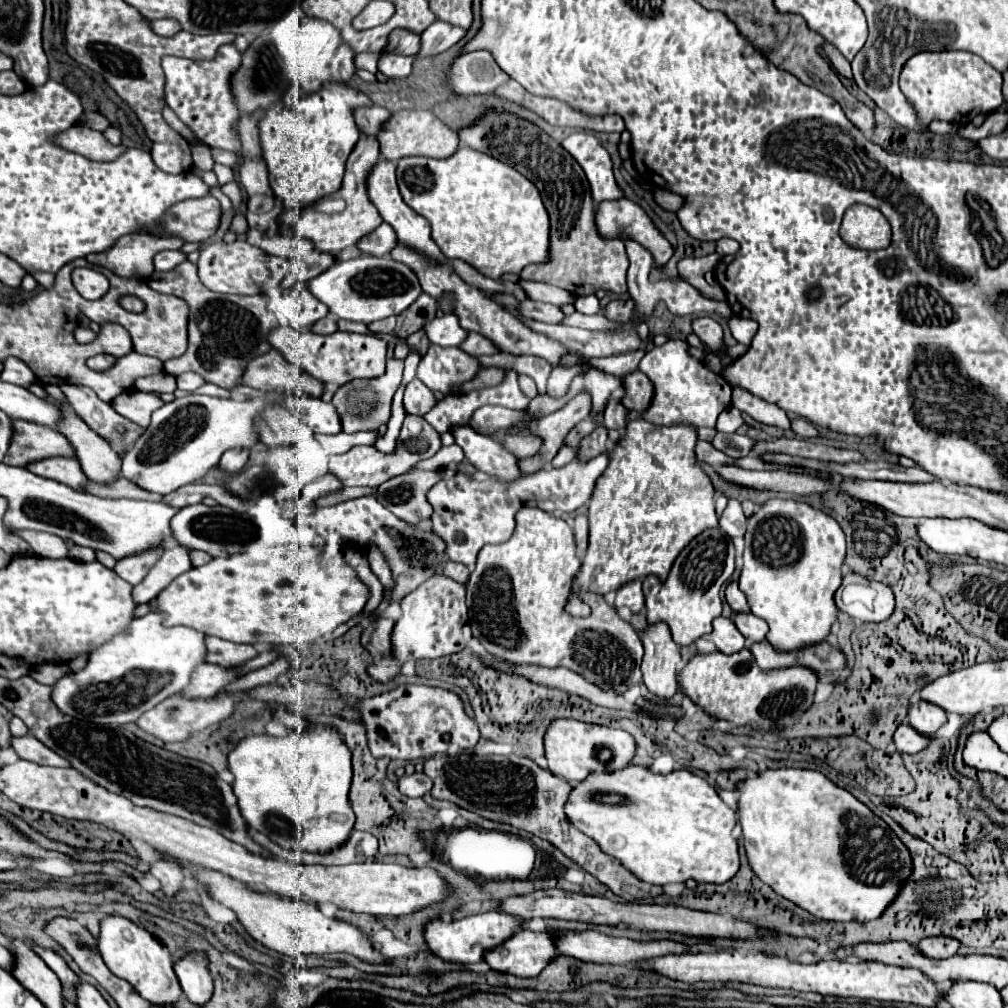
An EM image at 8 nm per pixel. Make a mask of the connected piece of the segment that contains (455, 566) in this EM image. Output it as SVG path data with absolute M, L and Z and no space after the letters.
M446 563L446 567L444 567L444 573L450 577L450 579L454 579L454 581L458 581L458 583L466 583L468 581L468 575L470 575L470 569L468 567L462 567L462 563Z

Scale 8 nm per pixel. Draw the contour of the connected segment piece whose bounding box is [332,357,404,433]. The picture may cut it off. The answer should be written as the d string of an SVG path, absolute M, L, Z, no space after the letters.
M390 357L386 375L380 379L370 379L370 381L354 381L346 383L346 387L340 387L334 397L332 405L338 409L340 421L342 421L342 431L344 433L356 433L356 431L374 431L382 423L388 423L390 419L390 407L392 407L392 397L402 385L402 369L404 369L404 359Z

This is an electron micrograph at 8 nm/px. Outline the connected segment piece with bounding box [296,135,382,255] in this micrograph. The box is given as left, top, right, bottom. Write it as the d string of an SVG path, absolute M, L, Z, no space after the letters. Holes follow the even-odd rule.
M360 135L360 141L356 143L354 151L350 153L350 157L346 161L346 173L344 173L342 187L340 187L338 193L334 193L334 197L342 197L346 201L346 209L342 213L320 213L320 211L314 211L314 207L296 211L296 213L304 211L304 217L312 217L312 221L310 221L310 239L312 239L314 247L318 247L318 251L336 255L342 249L356 245L364 235L372 233L374 227L378 227L382 223L382 217L378 215L376 207L368 199L368 187L366 187L368 175L370 175L374 163L378 163L378 161L380 161L378 141L372 139L372 137ZM316 215L320 217L320 223L316 223L316 219L314 219Z

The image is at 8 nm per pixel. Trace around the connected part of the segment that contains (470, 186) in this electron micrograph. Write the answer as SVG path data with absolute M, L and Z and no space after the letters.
M460 147L448 159L404 157L398 161L396 177L402 199L418 215L428 219L432 227L432 239L448 259L462 259L490 279L500 279L504 273L520 275L526 265L550 261L548 211L534 183L530 183L510 165L470 147Z

